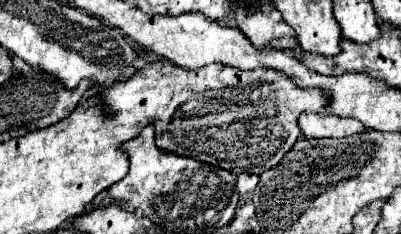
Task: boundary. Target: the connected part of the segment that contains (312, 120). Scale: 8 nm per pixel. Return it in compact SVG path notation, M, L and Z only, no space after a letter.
M312 114L300 116L300 128L304 138L346 138L366 130L366 126L354 118L340 118L334 114Z

